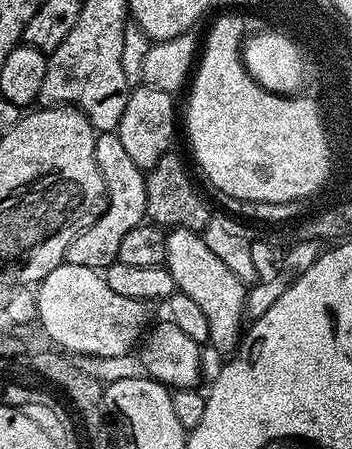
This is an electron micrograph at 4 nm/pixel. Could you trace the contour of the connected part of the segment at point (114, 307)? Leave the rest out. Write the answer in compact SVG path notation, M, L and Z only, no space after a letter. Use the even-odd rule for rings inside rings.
M61 267L50 271L35 290L37 318L44 324L44 333L56 345L64 349L77 349L77 354L89 357L126 357L133 352L134 343L142 337L140 325L147 326L149 306L142 301L126 301L122 295L114 295L99 272L91 269Z

